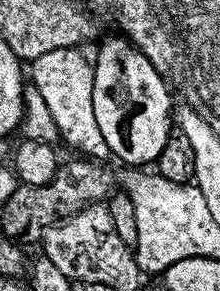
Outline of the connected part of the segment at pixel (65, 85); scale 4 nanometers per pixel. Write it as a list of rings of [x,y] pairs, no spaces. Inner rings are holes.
[[[80,48],[47,51],[47,55],[39,55],[39,59],[31,62],[33,77],[31,83],[39,89],[51,117],[57,125],[62,140],[71,146],[82,149],[82,154],[93,159],[105,159],[110,156],[107,143],[103,139],[103,131],[99,131],[99,123],[95,123],[95,111],[91,103],[93,90],[93,65],[81,54]]]

